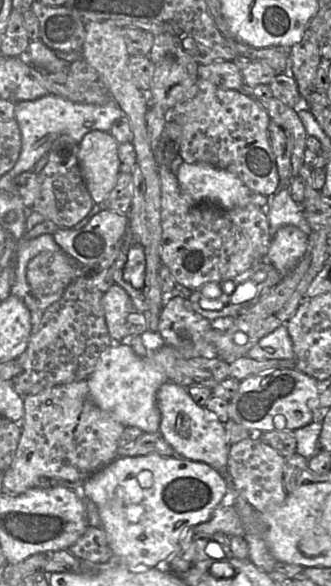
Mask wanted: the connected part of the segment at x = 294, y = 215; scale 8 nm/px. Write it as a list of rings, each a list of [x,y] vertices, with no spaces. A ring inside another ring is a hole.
[[[290,181],[280,182],[276,193],[268,198],[268,203],[263,209],[268,217],[271,238],[284,225],[296,226],[309,236],[313,230],[303,215],[303,208],[290,195]]]

